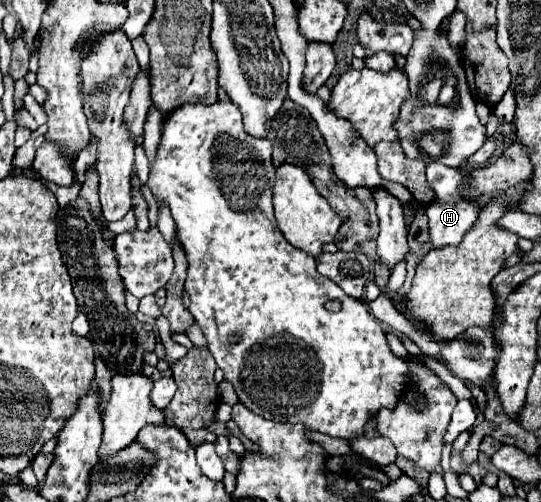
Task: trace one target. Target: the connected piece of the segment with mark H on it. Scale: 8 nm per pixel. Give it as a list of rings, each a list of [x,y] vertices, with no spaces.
[[[433,161],[427,165],[427,181],[437,193],[437,199],[431,201],[425,209],[429,217],[429,235],[433,247],[457,245],[459,241],[463,241],[463,235],[477,223],[481,211],[481,203],[477,199],[467,199],[467,171],[461,167],[447,167],[439,161]]]

